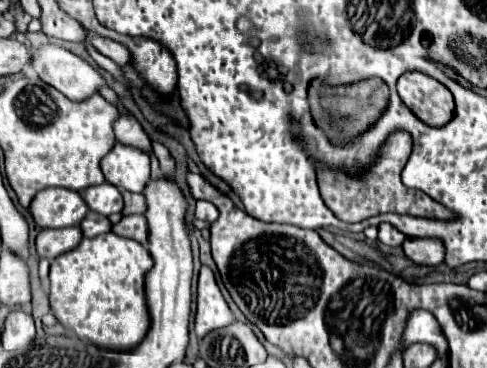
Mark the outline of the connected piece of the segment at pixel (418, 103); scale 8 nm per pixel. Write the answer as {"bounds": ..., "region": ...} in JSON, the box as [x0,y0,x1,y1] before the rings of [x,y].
{"bounds":[398,72,454,126],"region":[[[408,72],[398,78],[398,94],[402,102],[428,126],[442,126],[450,122],[454,112],[454,98],[450,90],[422,72]]]}

